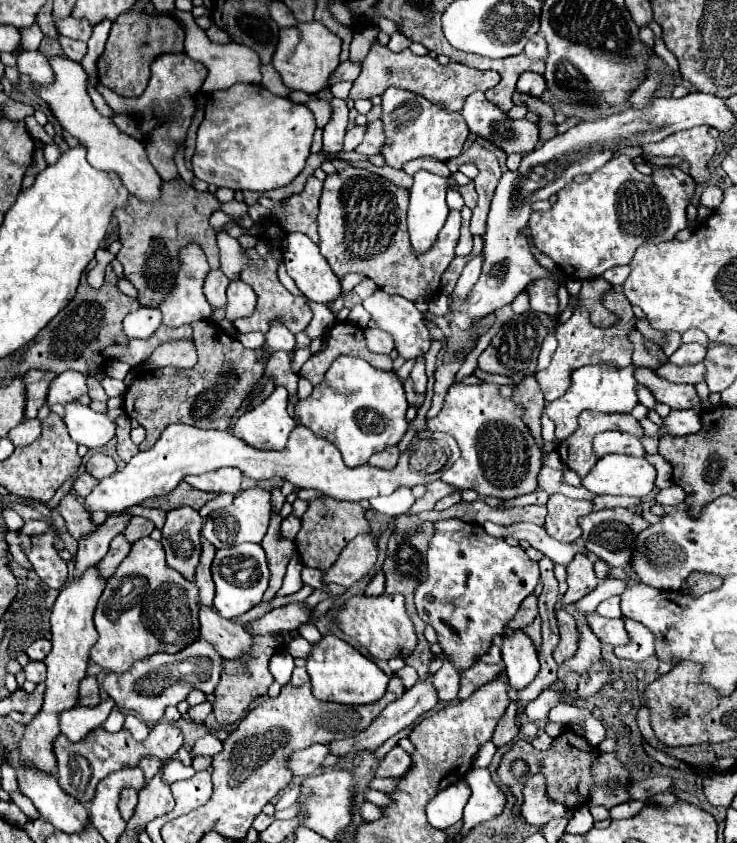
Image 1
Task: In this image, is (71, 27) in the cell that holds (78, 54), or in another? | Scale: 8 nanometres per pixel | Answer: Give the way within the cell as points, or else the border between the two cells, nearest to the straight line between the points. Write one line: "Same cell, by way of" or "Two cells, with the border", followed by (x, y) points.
Two cells, with the border (60, 35), (74, 40), (81, 40), (87, 42)

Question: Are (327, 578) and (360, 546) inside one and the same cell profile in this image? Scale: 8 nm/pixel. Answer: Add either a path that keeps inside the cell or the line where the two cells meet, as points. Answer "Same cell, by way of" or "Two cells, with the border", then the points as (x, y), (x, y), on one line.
Same cell, by way of (351, 565)

